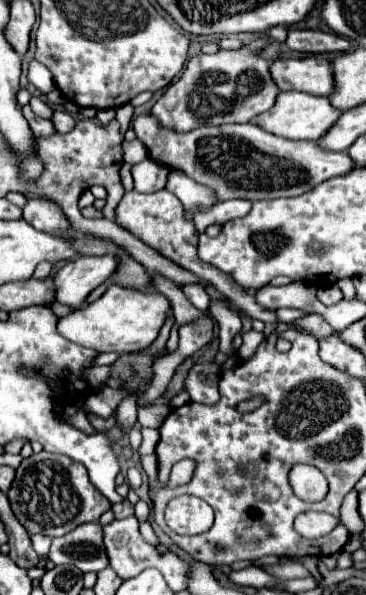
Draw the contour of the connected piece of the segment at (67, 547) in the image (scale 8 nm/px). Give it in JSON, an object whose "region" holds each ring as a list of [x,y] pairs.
{"region":[[[96,521],[78,525],[78,529],[52,539],[48,559],[52,563],[70,563],[82,573],[102,571],[108,567],[106,549],[102,543],[102,525]]]}

